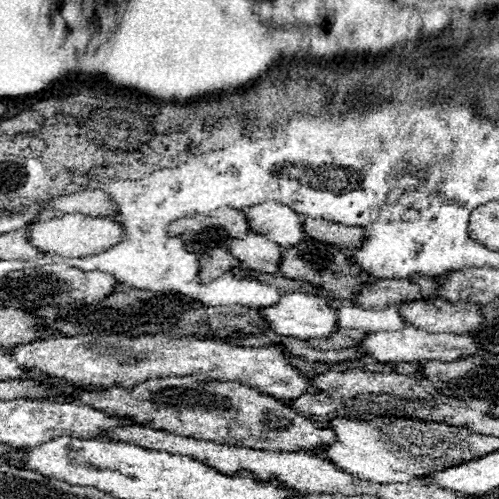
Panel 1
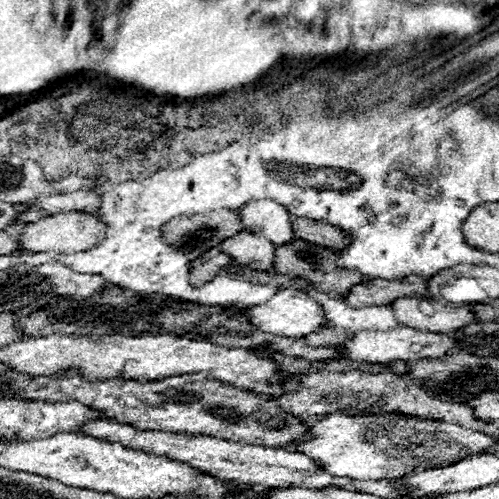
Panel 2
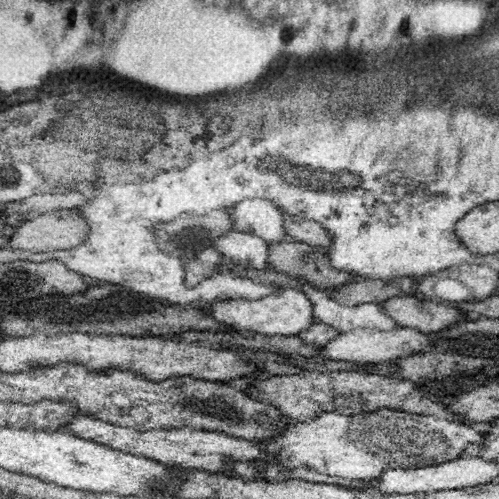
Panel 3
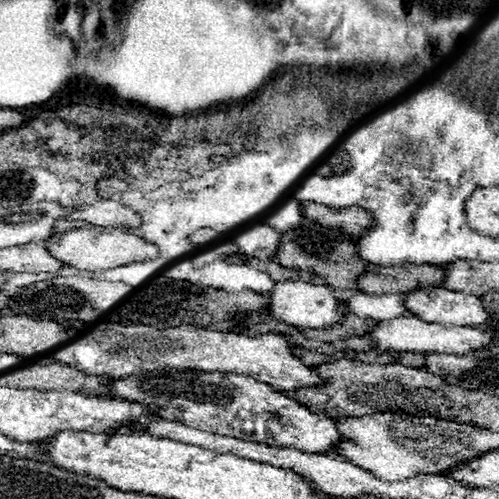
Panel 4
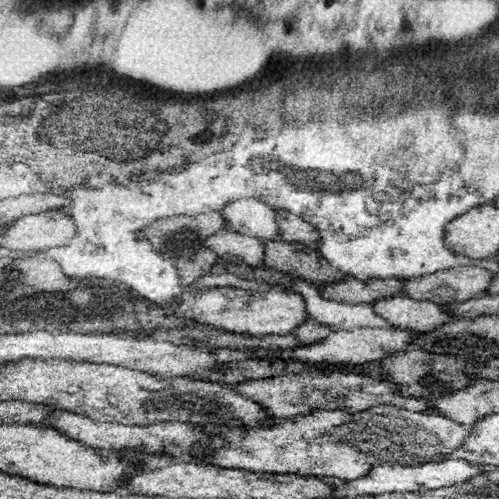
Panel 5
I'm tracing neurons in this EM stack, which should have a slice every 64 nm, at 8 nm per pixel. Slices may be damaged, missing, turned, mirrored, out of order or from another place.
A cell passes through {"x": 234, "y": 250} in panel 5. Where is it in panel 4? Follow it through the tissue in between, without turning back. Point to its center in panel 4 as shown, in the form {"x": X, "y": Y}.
{"x": 253, "y": 238}

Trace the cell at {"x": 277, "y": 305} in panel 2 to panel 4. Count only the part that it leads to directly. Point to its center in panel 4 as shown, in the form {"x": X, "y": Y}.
{"x": 299, "y": 304}

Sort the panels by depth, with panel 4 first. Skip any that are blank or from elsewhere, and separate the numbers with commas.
4, 1, 2, 3, 5

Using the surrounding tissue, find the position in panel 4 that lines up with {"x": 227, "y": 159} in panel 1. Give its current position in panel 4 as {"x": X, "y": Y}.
{"x": 238, "y": 174}

